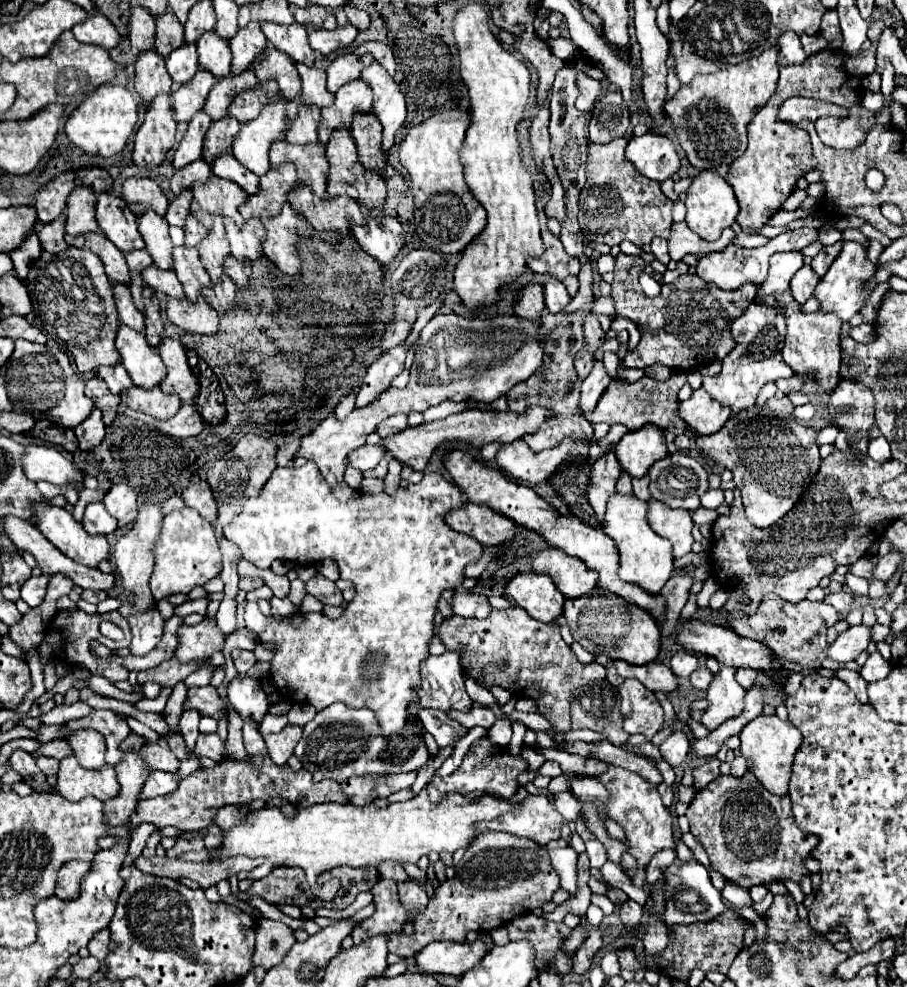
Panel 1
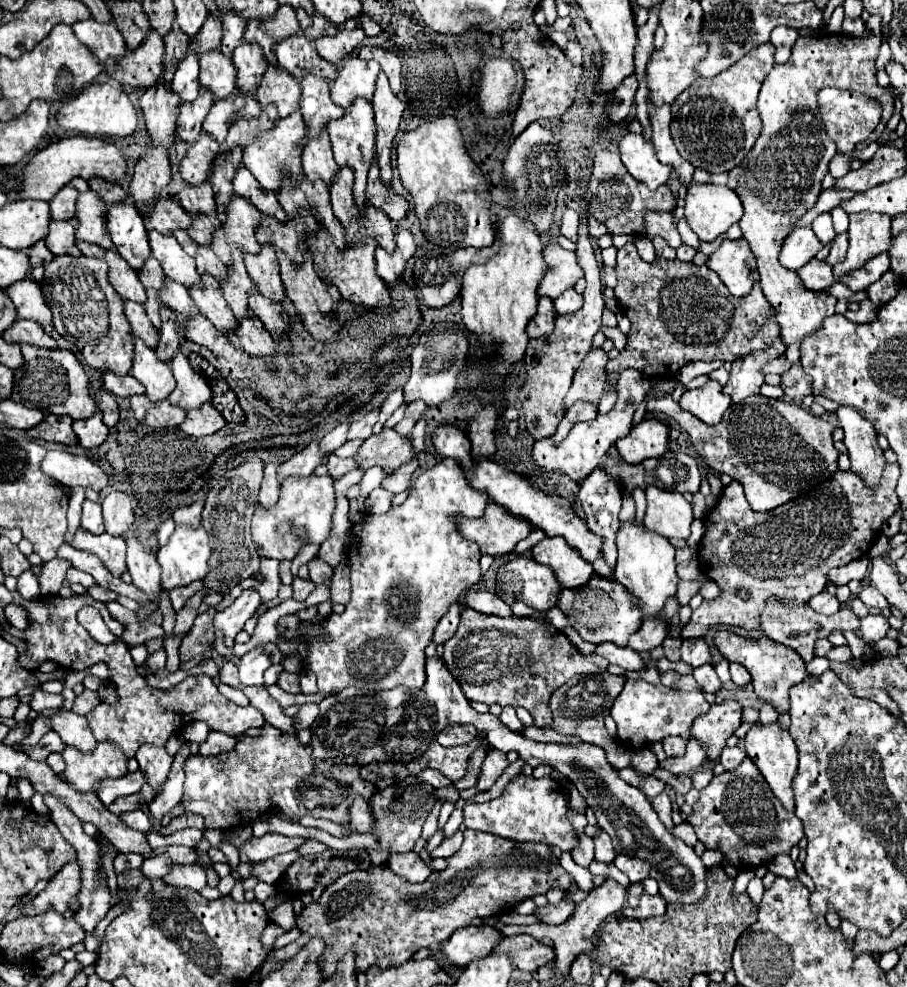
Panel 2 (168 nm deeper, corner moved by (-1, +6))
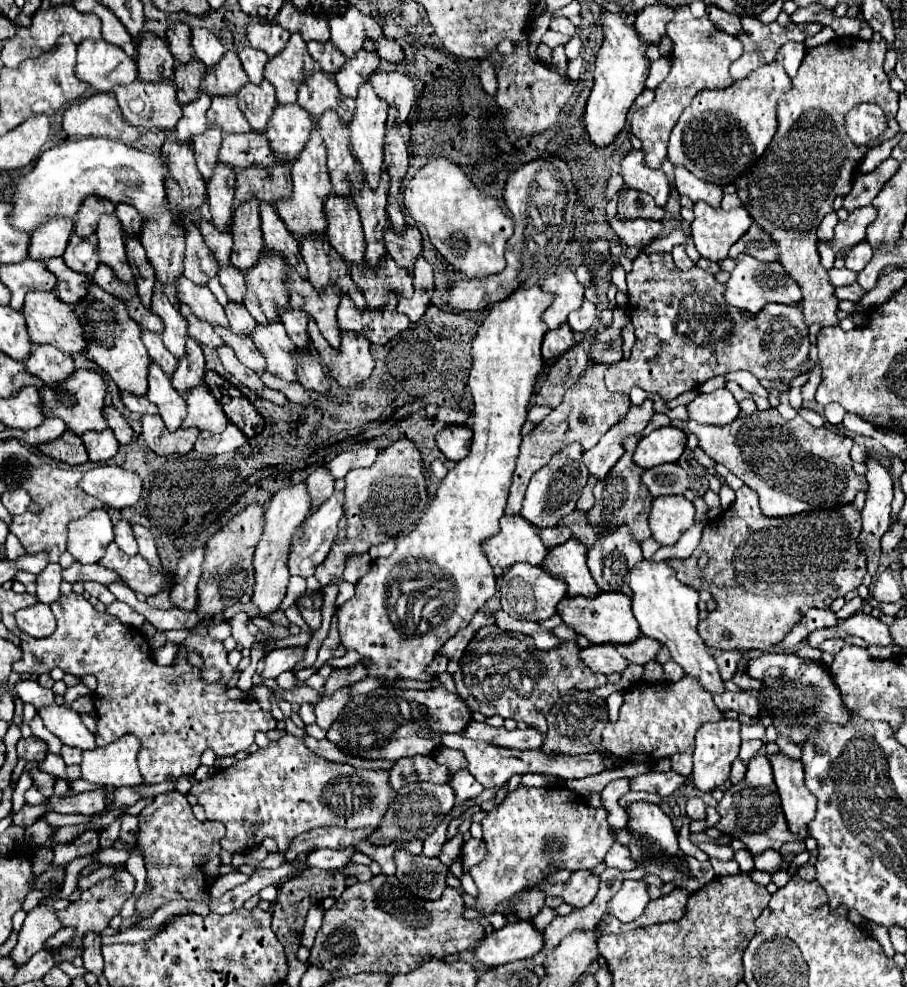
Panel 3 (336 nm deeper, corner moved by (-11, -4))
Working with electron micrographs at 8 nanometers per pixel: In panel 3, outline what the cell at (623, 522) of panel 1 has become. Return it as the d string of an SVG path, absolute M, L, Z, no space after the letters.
M643 559L629 573L629 587L633 591L633 615L641 627L641 633L665 645L673 661L679 663L687 675L697 679L705 691L711 691L711 695L725 691L723 679L717 671L717 663L709 655L707 645L697 633L699 593L693 587L687 587L685 583L677 581L675 571L665 561L653 563L647 559Z

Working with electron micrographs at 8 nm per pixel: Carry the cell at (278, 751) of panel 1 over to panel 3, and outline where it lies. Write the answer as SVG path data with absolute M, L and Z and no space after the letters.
M343 687L339 691L335 691L329 697L323 697L317 705L315 705L315 715L317 715L317 725L327 731L331 727L331 723L341 715L341 711L345 709L347 701L351 699L351 689Z

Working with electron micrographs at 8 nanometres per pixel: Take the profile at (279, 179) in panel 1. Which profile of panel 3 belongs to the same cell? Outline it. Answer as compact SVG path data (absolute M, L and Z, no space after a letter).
M287 267L287 289L289 289L289 303L293 309L305 311L311 319L315 319L319 331L323 337L339 349L341 337L339 337L339 323L337 323L337 299L335 287L327 287L325 293L313 291L313 285L299 277L299 273L293 267Z

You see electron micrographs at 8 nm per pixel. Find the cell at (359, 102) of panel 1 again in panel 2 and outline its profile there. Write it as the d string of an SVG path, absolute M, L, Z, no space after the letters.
M357 97L351 105L351 109L335 121L329 121L327 125L329 137L331 137L331 145L333 145L333 153L335 153L335 161L337 165L351 165L355 171L355 201L359 205L359 209L363 209L365 203L365 185L367 185L367 171L369 171L369 163L375 155L375 123L373 123L373 107L367 99Z

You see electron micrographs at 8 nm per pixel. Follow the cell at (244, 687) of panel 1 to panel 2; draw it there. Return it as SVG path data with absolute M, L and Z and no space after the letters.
M253 649L241 657L239 663L239 683L241 685L265 685L263 673L271 667L269 655L261 649Z

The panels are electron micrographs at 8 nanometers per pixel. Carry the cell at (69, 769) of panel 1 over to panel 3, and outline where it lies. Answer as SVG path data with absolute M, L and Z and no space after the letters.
M127 733L111 745L83 751L81 773L85 781L105 785L107 789L117 789L123 785L135 787L143 783L137 767L137 751L141 743L135 735Z

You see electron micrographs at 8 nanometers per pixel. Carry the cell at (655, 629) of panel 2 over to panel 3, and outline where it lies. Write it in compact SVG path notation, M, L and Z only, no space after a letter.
M641 637L637 639L637 643L629 643L629 645L617 645L617 651L621 651L621 655L625 655L625 659L629 659L629 663L637 663L637 665L645 665L647 661L655 659L655 653L659 651L661 643L657 643L651 637Z

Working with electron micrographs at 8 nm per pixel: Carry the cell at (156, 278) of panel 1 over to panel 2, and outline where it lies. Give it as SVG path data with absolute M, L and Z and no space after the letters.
M165 279L163 287L161 287L161 291L159 291L159 299L161 299L167 307L175 309L175 311L181 313L181 315L187 315L187 317L199 315L199 309L197 309L197 305L191 301L187 287L185 287L185 285L179 285L177 281Z

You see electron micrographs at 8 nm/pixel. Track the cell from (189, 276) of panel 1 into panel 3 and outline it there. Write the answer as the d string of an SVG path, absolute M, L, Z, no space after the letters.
M215 327L215 333L225 341L227 347L231 347L235 351L237 359L245 367L249 367L255 373L263 373L267 369L265 367L265 357L257 351L257 347L253 345L251 339L241 337L241 335L235 335L231 329L223 329L223 327Z

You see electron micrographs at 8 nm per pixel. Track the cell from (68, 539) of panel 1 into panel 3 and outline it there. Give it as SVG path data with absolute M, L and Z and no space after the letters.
M117 543L107 545L105 557L99 563L107 569L117 571L121 575L121 579L135 593L143 593L145 597L157 595L159 591L171 587L171 579L167 579L163 571L157 571L157 575L153 575L153 571L149 571L149 563L145 563L145 559L141 559L141 555L135 555L135 557L125 555L117 547Z

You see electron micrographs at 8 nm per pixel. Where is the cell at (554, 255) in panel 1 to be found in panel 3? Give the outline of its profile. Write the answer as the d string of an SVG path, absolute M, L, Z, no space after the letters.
M569 269L557 271L555 275L547 277L541 287L543 287L543 291L553 295L553 303L541 315L541 319L545 321L545 325L549 329L561 327L561 323L567 321L567 315L571 311L581 309L583 287L577 283L573 271L569 271Z

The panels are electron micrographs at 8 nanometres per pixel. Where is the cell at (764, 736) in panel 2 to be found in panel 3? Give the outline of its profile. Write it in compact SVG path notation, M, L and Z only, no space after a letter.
M783 753L769 757L787 827L799 833L815 817L815 797L803 783L803 765Z

